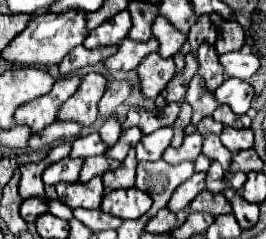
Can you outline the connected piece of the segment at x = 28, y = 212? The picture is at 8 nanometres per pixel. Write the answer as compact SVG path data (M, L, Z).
M30 197L20 207L20 213L22 213L22 217L26 221L36 221L36 217L42 215L42 213L46 213L46 211L48 211L48 203L42 197Z

